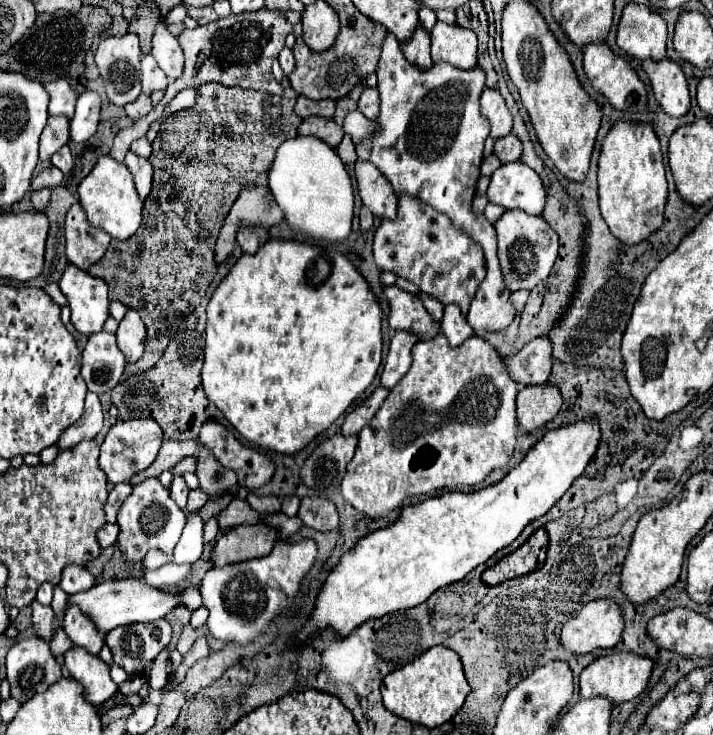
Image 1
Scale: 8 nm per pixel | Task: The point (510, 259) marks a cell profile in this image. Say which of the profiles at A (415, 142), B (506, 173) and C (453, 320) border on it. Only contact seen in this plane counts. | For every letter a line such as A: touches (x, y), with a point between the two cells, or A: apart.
A: touches (498, 261)
B: touches (524, 212)
C: apart

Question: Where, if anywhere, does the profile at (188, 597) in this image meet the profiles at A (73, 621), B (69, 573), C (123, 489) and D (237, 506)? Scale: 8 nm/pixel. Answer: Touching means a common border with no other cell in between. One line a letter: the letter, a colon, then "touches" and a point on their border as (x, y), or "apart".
A: touches (88, 618)
B: touches (82, 591)
C: apart
D: apart

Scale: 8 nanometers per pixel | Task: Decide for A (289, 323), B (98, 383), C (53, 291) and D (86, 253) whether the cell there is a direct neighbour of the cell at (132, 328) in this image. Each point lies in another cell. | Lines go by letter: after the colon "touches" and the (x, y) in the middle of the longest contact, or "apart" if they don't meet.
A: apart
B: touches (119, 349)
C: apart
D: apart

